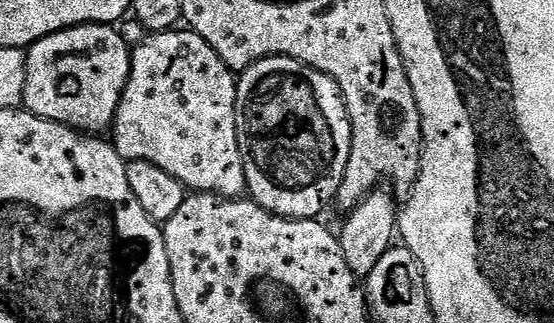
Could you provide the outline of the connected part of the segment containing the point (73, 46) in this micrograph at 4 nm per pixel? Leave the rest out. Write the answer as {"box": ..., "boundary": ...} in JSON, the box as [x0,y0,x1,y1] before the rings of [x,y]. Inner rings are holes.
{"box":[23,24,131,134],"boundary":[[[80,24],[77,28],[64,28],[62,32],[45,36],[29,45],[25,57],[27,78],[23,107],[26,112],[34,112],[37,116],[66,124],[86,134],[104,133],[101,131],[104,128],[106,131],[112,125],[131,70],[131,46],[116,27],[108,24]]]}

